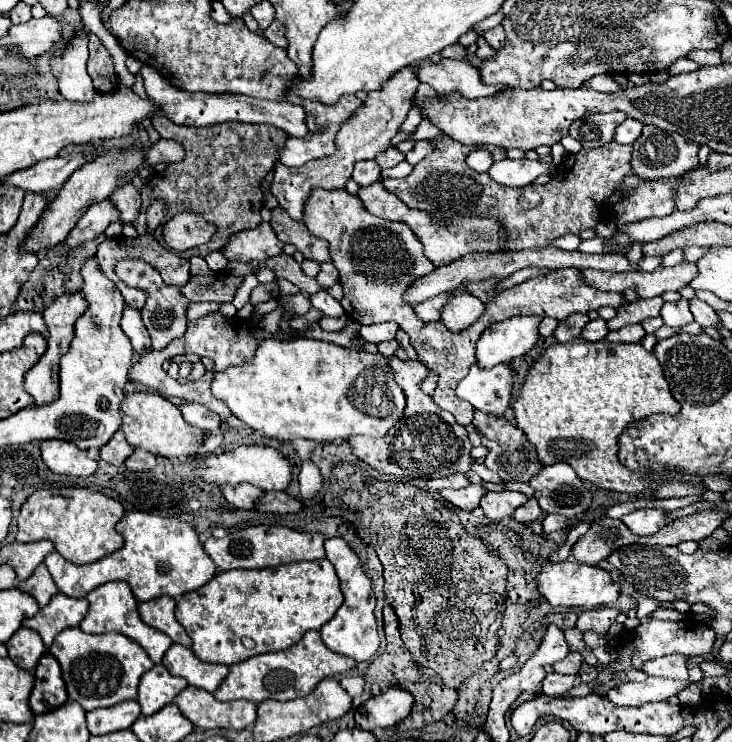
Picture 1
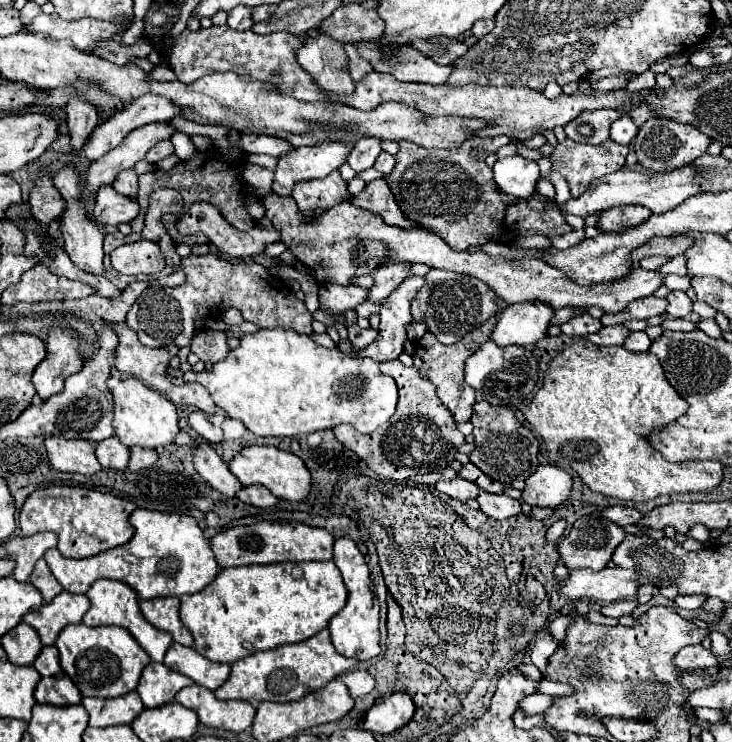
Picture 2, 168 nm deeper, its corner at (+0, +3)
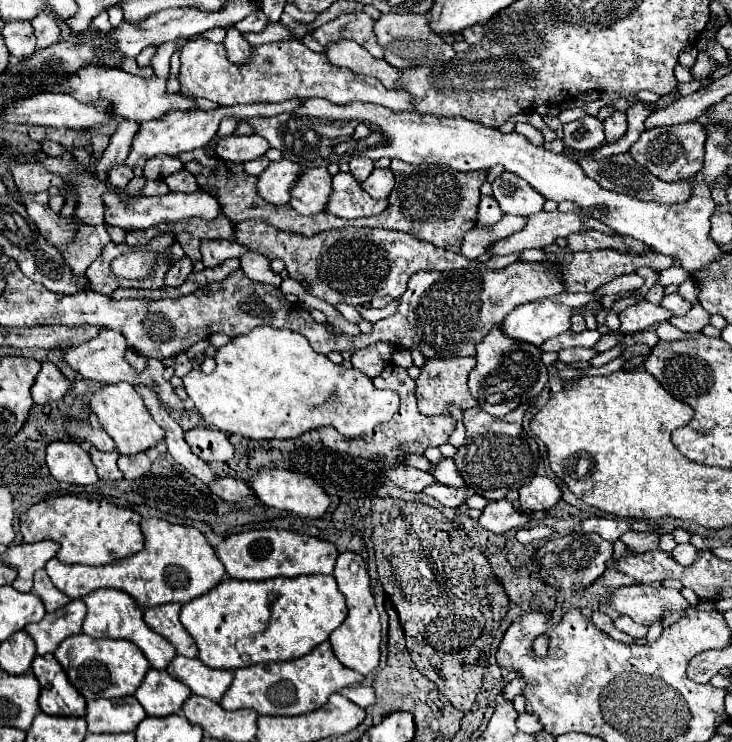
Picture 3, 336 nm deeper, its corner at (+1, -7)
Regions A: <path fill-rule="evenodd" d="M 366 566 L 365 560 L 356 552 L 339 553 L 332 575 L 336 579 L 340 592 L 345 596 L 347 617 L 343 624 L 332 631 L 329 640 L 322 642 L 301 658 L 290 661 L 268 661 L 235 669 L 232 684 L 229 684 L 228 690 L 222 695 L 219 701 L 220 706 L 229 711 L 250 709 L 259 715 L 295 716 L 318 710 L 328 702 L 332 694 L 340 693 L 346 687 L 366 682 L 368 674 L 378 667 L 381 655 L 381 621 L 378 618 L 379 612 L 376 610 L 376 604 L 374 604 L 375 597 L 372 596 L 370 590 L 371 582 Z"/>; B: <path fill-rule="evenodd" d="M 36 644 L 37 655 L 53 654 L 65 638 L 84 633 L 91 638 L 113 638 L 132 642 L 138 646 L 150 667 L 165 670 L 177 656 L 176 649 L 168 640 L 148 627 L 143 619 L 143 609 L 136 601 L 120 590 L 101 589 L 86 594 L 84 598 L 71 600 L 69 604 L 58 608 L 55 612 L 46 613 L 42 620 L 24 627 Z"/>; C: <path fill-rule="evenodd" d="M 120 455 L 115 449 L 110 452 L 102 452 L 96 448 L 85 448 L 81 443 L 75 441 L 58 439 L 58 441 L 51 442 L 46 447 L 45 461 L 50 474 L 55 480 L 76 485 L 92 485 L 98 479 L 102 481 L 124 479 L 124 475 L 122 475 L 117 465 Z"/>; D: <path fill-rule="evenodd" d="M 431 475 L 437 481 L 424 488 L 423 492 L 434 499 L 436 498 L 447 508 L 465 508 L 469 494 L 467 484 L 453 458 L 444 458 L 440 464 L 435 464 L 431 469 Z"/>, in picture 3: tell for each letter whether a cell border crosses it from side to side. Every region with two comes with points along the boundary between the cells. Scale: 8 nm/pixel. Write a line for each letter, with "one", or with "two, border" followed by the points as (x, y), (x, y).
A: two, border (329, 640), (333, 654), (342, 663), (365, 677)
B: two, border (82, 599), (86, 606), (86, 613), (83, 617), (81, 628), (83, 632)
C: two, border (88, 448), (89, 457), (99, 478)
D: two, border (437, 482), (452, 486), (466, 489)

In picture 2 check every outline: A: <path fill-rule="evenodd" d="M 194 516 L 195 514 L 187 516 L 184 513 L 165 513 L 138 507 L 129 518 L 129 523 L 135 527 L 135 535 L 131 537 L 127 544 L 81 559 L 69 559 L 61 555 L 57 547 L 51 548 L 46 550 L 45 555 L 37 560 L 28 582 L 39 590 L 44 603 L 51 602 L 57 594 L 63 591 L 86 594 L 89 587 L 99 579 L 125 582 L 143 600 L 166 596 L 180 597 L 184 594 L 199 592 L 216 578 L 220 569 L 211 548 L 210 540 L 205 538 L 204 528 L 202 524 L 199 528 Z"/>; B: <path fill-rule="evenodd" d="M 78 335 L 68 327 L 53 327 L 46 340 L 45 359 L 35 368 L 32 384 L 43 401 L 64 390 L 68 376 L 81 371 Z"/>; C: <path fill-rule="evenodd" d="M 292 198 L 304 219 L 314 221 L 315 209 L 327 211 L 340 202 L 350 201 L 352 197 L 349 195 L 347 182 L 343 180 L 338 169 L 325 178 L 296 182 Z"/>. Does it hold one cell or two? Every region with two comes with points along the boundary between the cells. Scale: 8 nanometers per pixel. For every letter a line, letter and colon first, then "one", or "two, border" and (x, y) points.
A: two, border (42, 556), (50, 572), (64, 590)
B: one
C: one

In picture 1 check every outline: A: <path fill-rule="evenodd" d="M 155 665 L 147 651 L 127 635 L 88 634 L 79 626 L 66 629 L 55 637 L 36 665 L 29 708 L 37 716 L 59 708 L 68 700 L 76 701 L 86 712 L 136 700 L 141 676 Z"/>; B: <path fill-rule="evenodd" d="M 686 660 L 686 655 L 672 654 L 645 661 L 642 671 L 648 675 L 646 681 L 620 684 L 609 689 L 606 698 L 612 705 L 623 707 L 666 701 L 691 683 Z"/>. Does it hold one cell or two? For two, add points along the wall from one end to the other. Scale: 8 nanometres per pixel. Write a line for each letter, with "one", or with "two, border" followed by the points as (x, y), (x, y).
A: two, border (48, 651), (58, 662), (68, 699)
B: two, border (648, 677), (658, 676), (688, 680)

